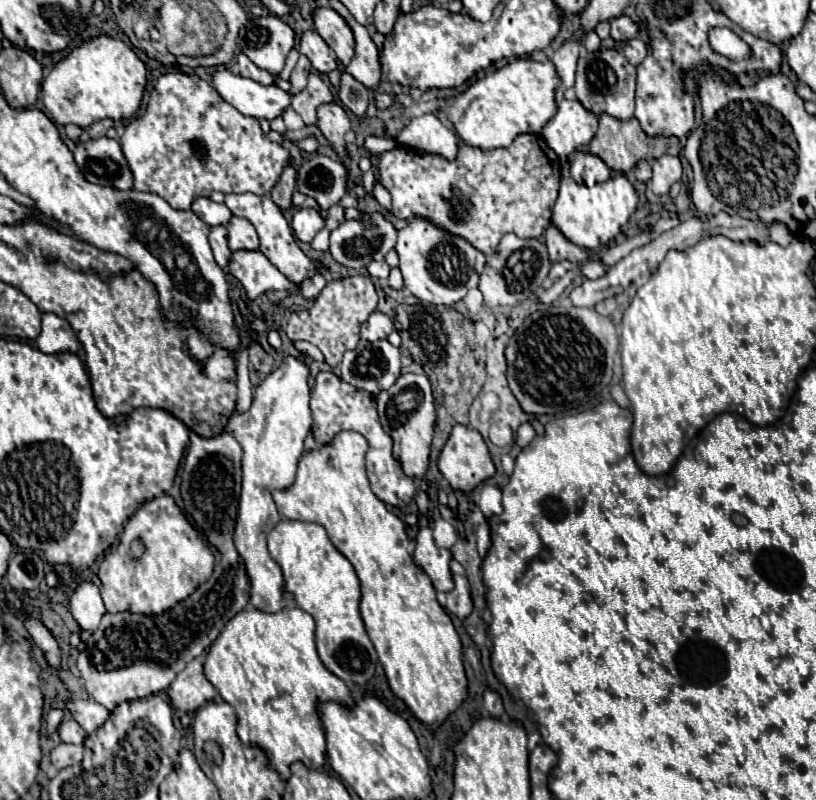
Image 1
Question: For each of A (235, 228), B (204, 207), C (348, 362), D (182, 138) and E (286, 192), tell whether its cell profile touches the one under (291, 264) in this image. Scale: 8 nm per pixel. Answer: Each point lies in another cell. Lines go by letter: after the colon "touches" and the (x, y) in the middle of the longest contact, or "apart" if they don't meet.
A: touches (253, 226)
B: touches (228, 208)
C: apart
D: touches (249, 192)
E: touches (275, 203)

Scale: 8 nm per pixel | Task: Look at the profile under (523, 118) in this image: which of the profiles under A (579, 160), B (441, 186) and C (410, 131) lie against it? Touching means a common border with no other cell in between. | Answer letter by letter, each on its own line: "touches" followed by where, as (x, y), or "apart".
A: apart
B: touches (497, 147)
C: touches (448, 125)

